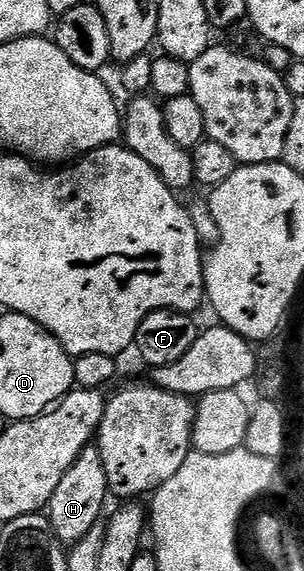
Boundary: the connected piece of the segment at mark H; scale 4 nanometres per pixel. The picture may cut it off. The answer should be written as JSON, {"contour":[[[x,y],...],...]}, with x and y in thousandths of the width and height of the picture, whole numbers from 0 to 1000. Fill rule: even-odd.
{"contour":[[[296,781],[260,795],[260,802],[207,830],[207,844],[181,851],[181,865],[168,865],[155,884],[155,902],[181,942],[207,956],[257,953],[286,935],[299,935],[336,916],[332,895],[345,890],[345,874],[362,874],[352,823],[339,823],[339,802],[329,783]]]}

